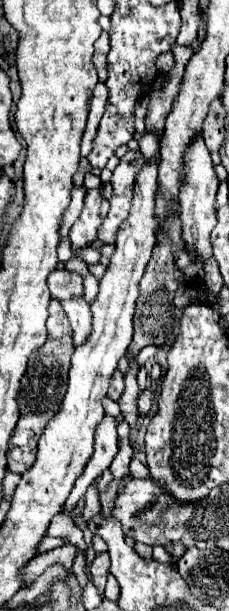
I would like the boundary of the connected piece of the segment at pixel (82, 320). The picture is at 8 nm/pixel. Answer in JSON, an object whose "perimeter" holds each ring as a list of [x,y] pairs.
{"perimeter":[[[72,298],[72,300],[62,300],[62,308],[68,314],[68,320],[72,322],[74,330],[74,346],[82,346],[90,332],[92,332],[92,312],[90,306],[84,298]]]}

